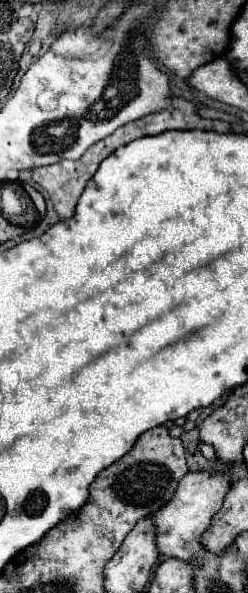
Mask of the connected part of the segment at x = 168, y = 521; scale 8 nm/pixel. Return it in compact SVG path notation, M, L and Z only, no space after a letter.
M190 471L180 479L174 497L152 515L158 535L158 551L166 557L184 561L184 543L188 543L188 529L194 529L194 519L204 519L204 513L216 513L222 507L224 495L230 489L230 475L216 471Z

